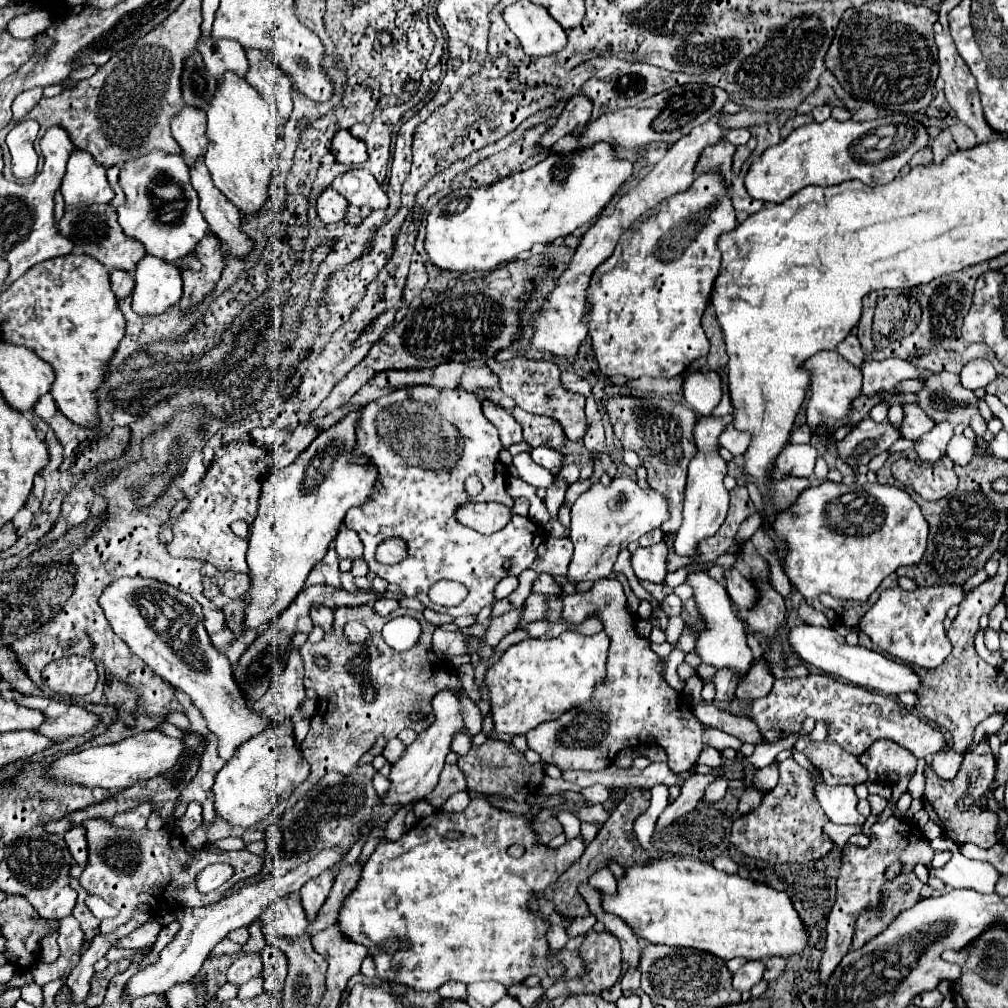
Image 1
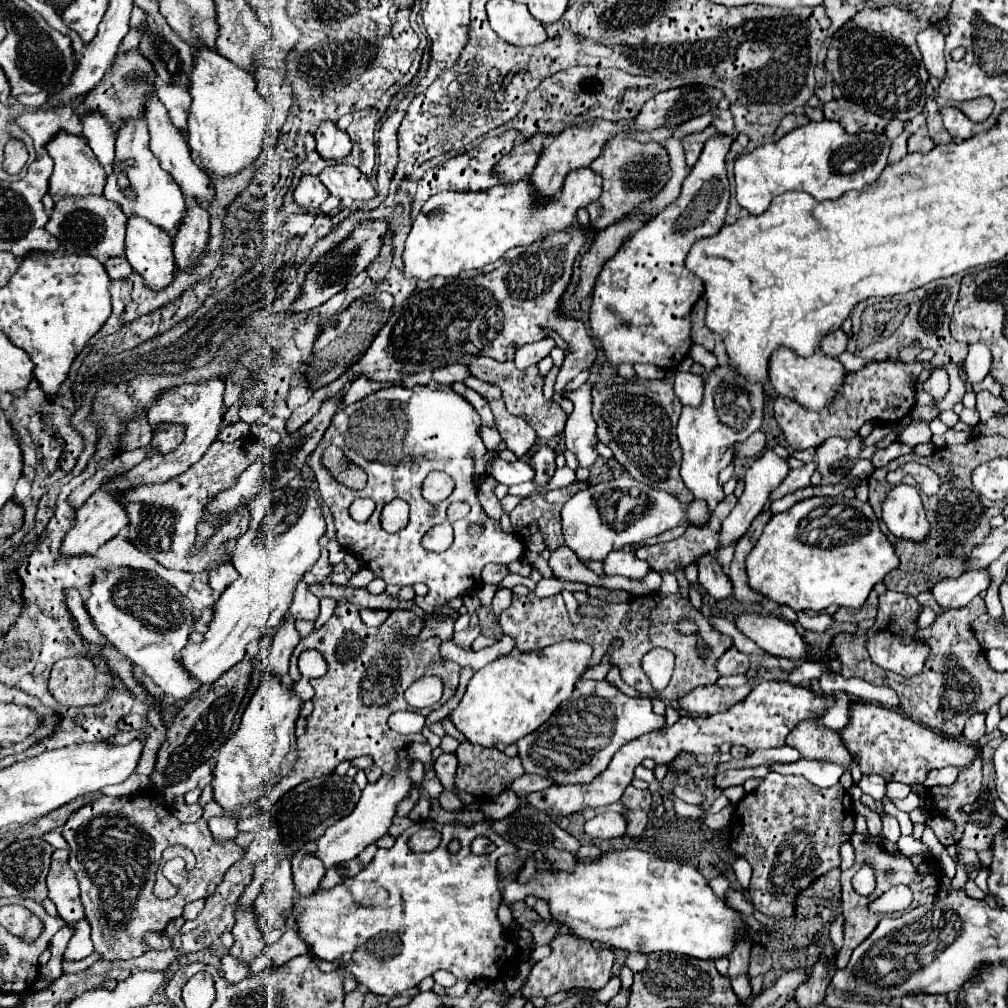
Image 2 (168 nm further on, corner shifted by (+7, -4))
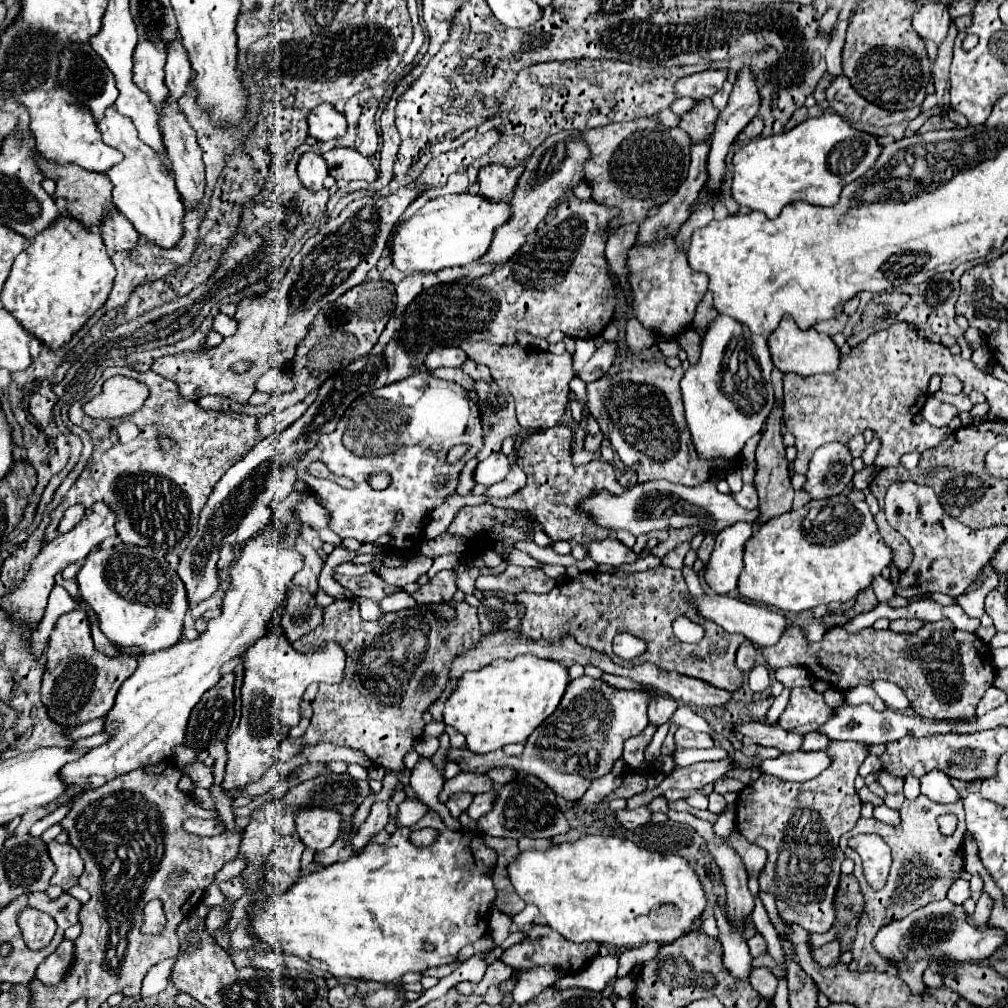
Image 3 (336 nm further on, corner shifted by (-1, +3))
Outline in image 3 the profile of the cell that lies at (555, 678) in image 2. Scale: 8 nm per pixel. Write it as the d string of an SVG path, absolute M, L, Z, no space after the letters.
M518 656L514 660L494 660L488 666L466 672L452 690L444 706L444 724L466 738L466 748L474 754L488 754L506 744L520 744L556 710L568 686L568 672L552 660Z

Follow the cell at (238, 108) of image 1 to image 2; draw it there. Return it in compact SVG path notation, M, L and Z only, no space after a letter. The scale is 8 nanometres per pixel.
M200 49L192 71L192 107L188 115L188 145L208 173L230 177L252 165L262 153L264 129L270 121L268 103L256 93L254 79L212 49Z

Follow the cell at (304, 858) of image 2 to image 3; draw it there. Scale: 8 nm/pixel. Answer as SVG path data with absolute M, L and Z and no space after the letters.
M302 810L302 814L296 814L296 832L308 848L320 852L334 844L340 822L342 816L334 810Z

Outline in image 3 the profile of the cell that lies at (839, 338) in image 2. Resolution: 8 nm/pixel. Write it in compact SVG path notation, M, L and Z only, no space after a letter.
M842 312L842 314L838 314L838 318L830 318L830 320L826 320L826 322L818 322L818 324L814 324L814 328L816 328L818 332L824 332L824 334L832 336L832 334L844 330L846 320L848 320L848 316Z

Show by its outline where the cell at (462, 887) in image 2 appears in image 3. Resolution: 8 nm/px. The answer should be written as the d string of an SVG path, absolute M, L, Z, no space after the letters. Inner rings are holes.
M428 810L428 814L418 824L414 824L410 828L398 828L386 844L368 844L358 856L352 856L344 862L334 862L326 868L320 868L320 870L308 874L308 876L302 876L284 894L278 894L278 896L272 894L266 900L260 900L260 902L252 904L252 908L248 912L246 930L252 938L258 938L260 942L268 944L270 948L274 948L274 944L278 942L280 950L284 954L298 956L298 958L306 960L308 964L330 972L332 976L354 976L354 978L366 978L366 980L380 982L380 984L392 984L392 982L398 982L406 972L422 972L426 968L436 968L436 966L454 962L458 952L466 944L476 942L478 938L482 938L488 932L488 918L490 918L490 912L492 912L492 900L496 896L496 890L494 890L494 884L492 884L494 864L496 864L496 852L492 848L484 846L480 834L476 834L476 832L452 832L444 826L444 822L440 820L440 816L434 810ZM420 828L434 828L438 832L438 838L434 840L432 846L410 846L410 832L420 830ZM424 942L434 942L436 948L432 952L424 952L422 950Z

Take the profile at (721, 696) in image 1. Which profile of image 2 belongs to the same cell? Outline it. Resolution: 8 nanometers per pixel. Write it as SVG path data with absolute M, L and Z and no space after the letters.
M734 645L718 659L718 665L716 665L720 675L738 675L742 671L748 671L748 667L750 667L748 655L740 653Z

